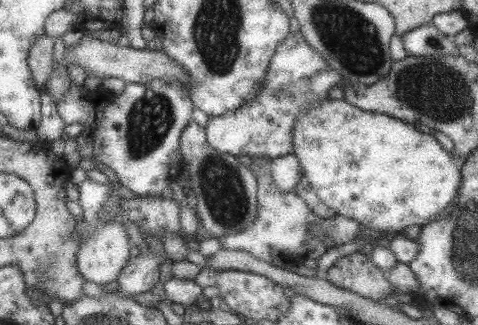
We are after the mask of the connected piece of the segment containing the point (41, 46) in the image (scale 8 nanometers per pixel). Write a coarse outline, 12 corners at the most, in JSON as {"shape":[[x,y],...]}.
{"shape":[[37,37],[26,64],[35,86],[44,91],[52,74],[53,40]]}

